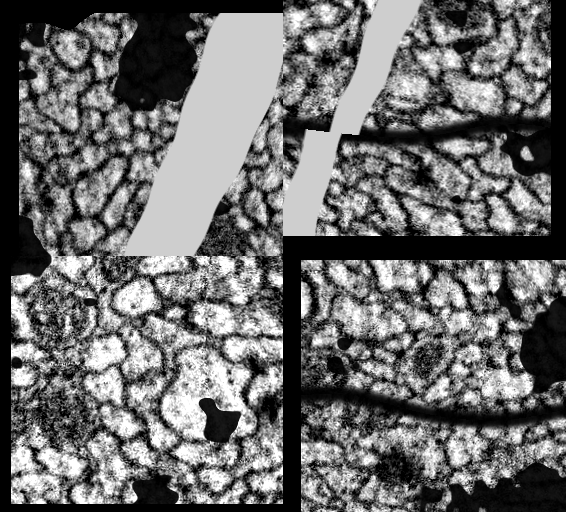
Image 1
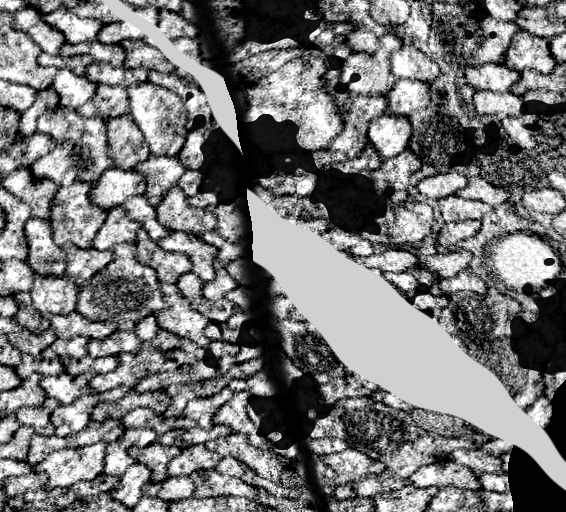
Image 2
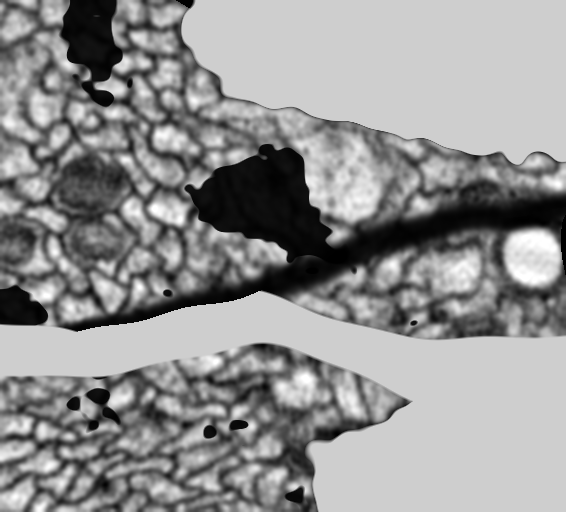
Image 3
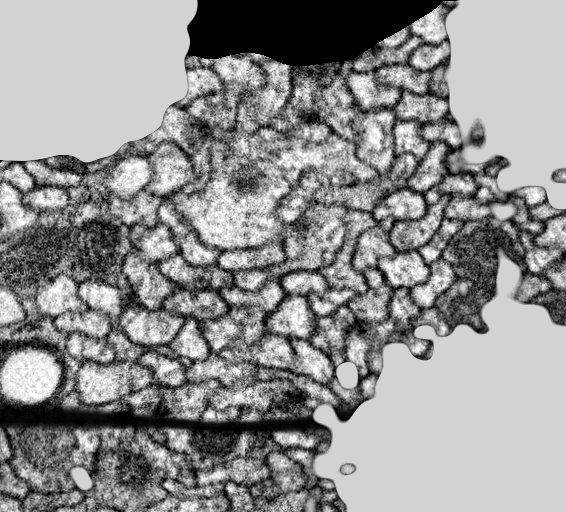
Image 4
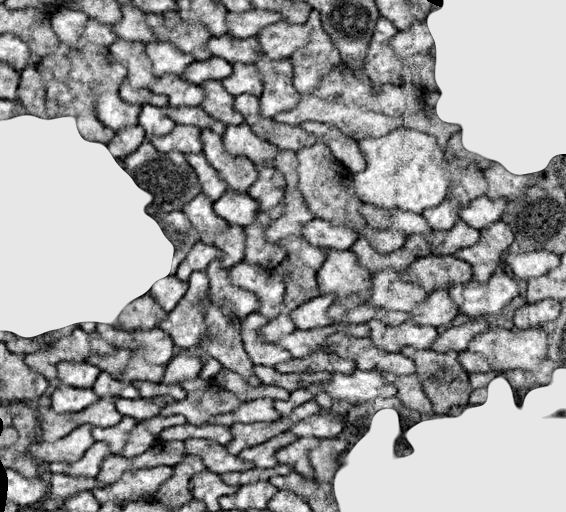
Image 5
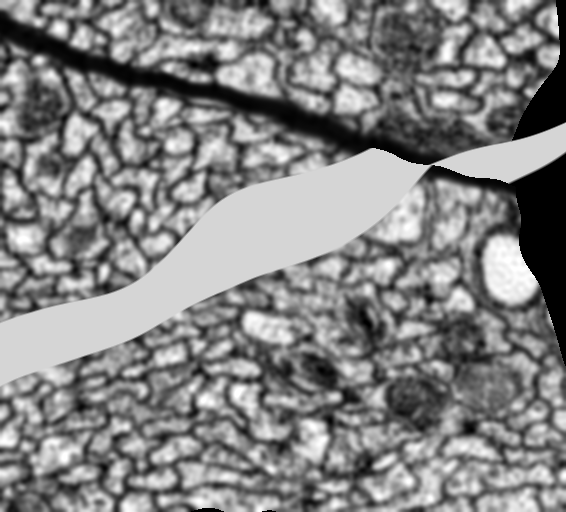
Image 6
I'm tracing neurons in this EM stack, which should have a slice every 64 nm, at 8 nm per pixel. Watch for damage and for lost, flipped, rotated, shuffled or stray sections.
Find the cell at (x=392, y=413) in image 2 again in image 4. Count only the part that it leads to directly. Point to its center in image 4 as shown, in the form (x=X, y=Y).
(x=127, y=483)

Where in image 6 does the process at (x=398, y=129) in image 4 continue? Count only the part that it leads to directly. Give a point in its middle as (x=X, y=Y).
(x=85, y=38)

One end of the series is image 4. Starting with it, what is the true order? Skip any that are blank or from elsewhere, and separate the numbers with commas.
4, 3, 5, 1, 6, 2

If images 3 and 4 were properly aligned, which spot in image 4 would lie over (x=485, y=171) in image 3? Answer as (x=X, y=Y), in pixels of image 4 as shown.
(x=93, y=210)

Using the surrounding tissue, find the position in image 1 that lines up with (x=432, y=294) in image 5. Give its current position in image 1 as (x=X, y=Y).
(x=445, y=273)

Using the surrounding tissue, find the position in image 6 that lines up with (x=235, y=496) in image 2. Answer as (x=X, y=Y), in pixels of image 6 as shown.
(x=224, y=487)

